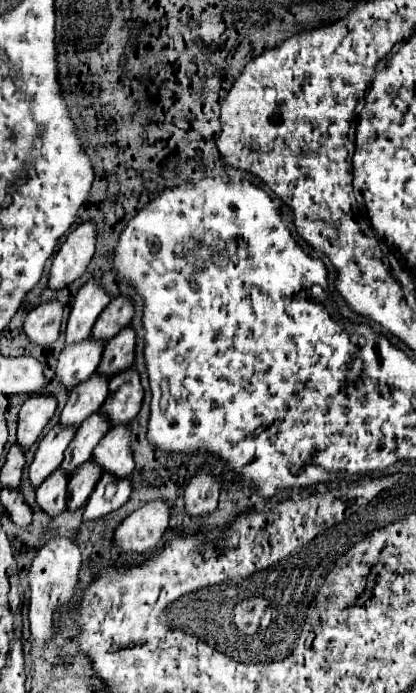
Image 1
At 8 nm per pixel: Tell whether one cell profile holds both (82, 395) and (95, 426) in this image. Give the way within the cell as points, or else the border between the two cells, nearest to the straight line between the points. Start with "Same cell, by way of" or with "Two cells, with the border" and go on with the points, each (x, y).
Two cells, with the border (76, 429), (79, 428), (79, 426), (83, 424), (83, 422), (87, 420), (89, 416), (92, 416), (92, 413), (95, 413), (96, 411), (100, 410)

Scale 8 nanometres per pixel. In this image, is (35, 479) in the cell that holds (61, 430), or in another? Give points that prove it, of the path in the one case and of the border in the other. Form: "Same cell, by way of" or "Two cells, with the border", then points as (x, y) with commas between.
Same cell, by way of (57, 444)

